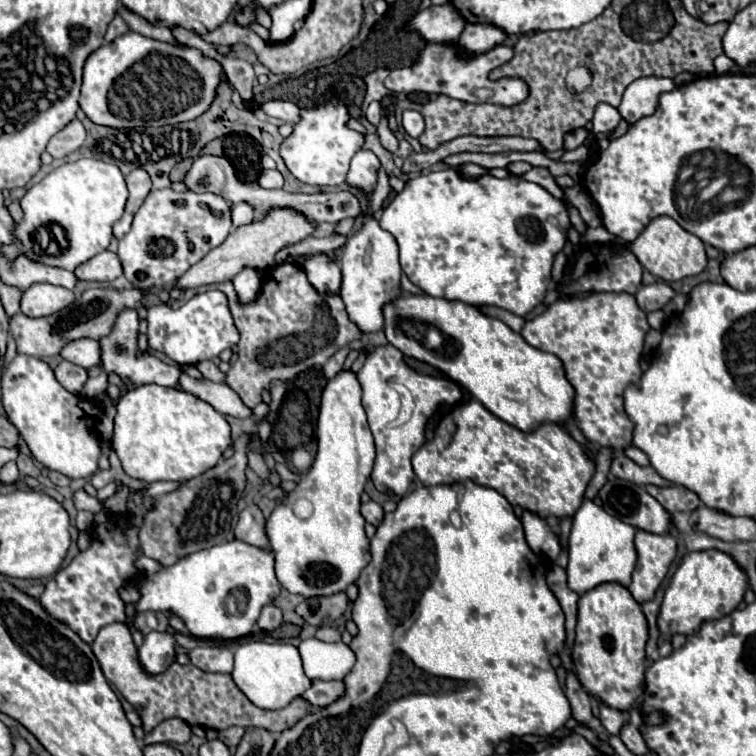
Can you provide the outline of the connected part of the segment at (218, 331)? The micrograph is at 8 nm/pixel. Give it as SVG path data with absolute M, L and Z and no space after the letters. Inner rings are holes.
M207 290L193 296L187 304L173 310L167 304L157 304L147 308L147 336L149 348L155 352L167 354L179 364L197 364L201 360L217 358L225 348L233 348L239 342L239 330L233 324L229 312L227 296L219 290Z

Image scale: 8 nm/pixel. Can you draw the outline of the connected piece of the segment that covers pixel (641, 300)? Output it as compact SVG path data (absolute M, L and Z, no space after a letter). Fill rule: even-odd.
M653 282L653 284L641 286L639 292L635 294L637 304L645 312L653 312L653 310L663 308L673 296L675 296L675 290L667 282Z

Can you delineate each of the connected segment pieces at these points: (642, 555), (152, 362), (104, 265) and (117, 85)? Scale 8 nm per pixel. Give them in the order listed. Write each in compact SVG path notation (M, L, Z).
M637 530L635 548L637 564L629 590L633 598L641 604L655 596L655 590L659 588L669 570L669 564L675 558L677 542L671 534L651 534L645 530Z
M125 308L123 312L119 312L111 332L107 336L103 336L103 340L99 340L99 346L101 346L101 368L107 374L115 372L121 378L125 388L141 386L141 384L149 384L149 382L155 382L159 386L177 386L177 382L179 382L179 368L173 368L173 366L165 364L163 360L155 358L149 352L139 352L137 336L139 336L139 316L137 316L137 310Z
M105 250L101 254L93 256L91 260L87 260L85 264L81 264L75 270L75 276L79 280L97 280L97 282L111 282L111 280L119 278L121 274L123 274L121 260L111 250Z
M129 30L123 36L115 38L111 44L99 46L85 60L79 106L91 122L101 124L101 126L111 126L111 128L181 124L187 120L195 120L203 112L207 112L215 100L219 84L225 80L227 78L225 78L221 62L205 56L201 50L189 48L189 46L175 46L169 42L159 42L159 40L153 40L153 38L147 38Z

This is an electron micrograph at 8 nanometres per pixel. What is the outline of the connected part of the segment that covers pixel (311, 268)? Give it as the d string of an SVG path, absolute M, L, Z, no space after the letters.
M325 252L311 254L311 260L303 260L301 268L319 292L337 294L341 288L341 270L339 264L335 260L327 260L327 256L329 254Z

